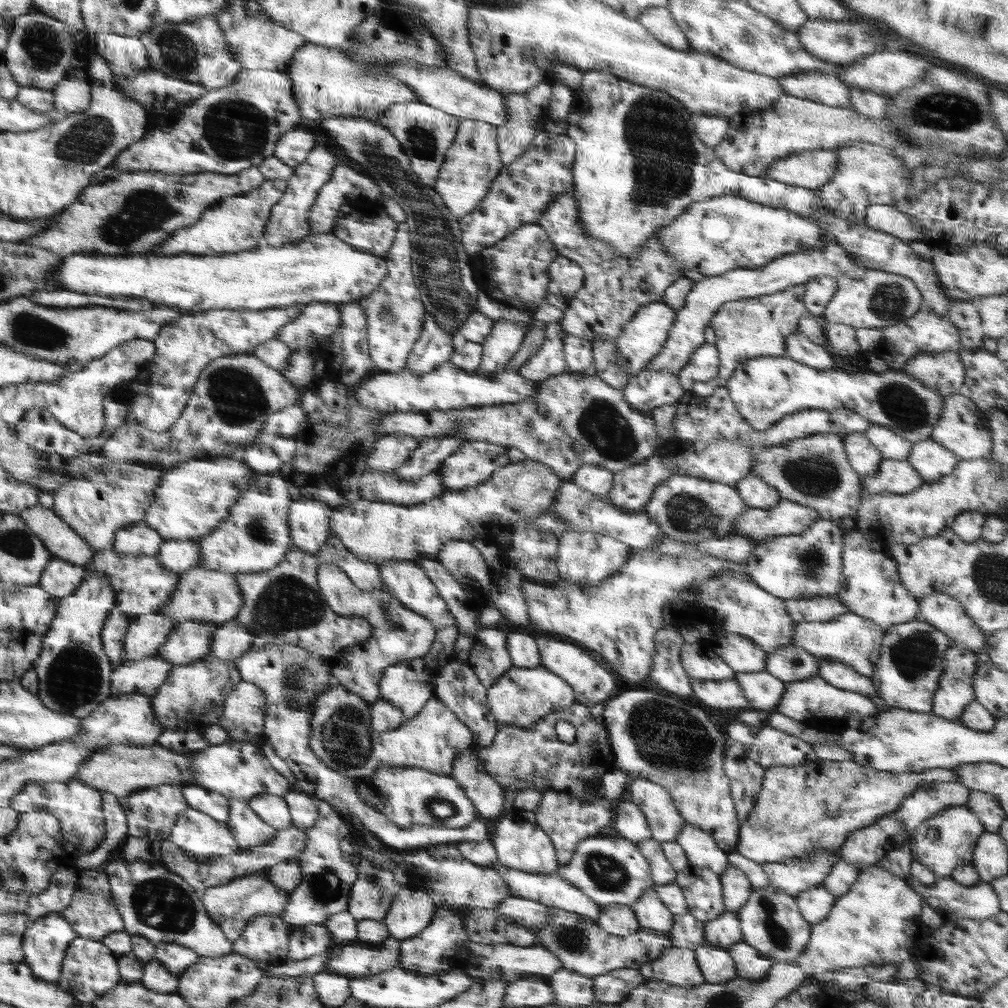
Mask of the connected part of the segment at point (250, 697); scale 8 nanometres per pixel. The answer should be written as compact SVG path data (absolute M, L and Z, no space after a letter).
M240 681L224 700L218 724L230 740L255 742L266 727L267 701L258 685Z

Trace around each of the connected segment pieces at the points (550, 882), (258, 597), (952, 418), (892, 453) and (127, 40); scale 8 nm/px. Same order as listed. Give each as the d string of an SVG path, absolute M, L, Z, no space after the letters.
M498 860L490 866L494 869L494 871L496 871L496 873L500 874L502 881L508 885L510 895L513 897L532 900L550 908L580 914L587 920L597 920L598 916L600 916L601 908L598 907L598 905L596 905L590 897L586 897L584 892L580 891L580 889L576 889L576 886L564 881L564 879L560 877L560 874L556 872L552 874L532 874L529 871L520 871L514 870L514 868L508 868L508 866L502 864Z
M335 535L329 537L316 554L291 549L283 562L271 570L236 574L236 584L243 593L243 606L233 619L255 633L254 648L291 644L332 660L339 650L364 642L372 634L371 624L364 617L338 615L323 604L317 581L317 568L323 562L337 564L360 590L376 590L382 586L381 565L358 560Z
M966 392L952 394L944 399L944 410L932 430L931 440L952 451L960 461L990 458L993 445L987 417L968 398Z
M871 425L864 434L870 444L873 444L881 453L883 459L905 460L912 452L913 442L897 436L888 428Z
M96 33L91 39L94 39L99 56L107 60L116 75L133 77L138 71L152 69L148 51L139 37Z

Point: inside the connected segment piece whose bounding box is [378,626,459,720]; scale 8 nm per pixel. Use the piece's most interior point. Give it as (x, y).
(409, 685)

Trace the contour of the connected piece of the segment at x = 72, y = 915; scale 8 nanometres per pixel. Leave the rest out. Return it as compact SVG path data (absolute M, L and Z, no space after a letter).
M101 866L93 870L83 870L78 873L74 895L70 905L60 913L75 929L76 935L90 940L102 941L111 934L124 931L124 924L116 903L112 898L112 886L108 880L106 868Z

